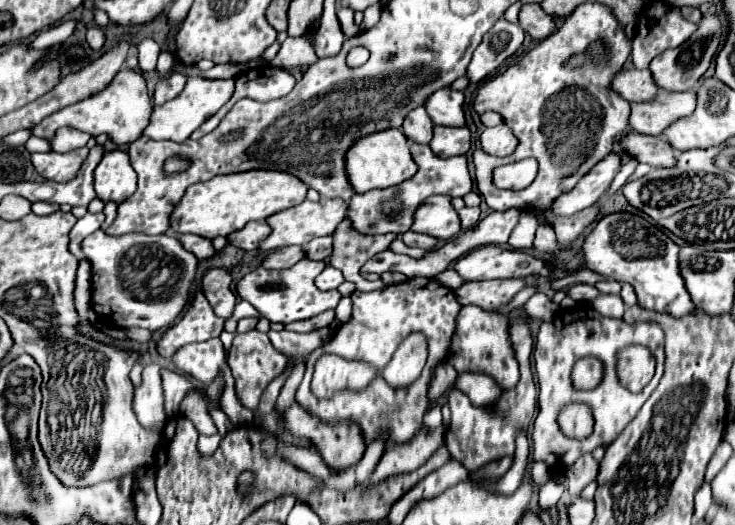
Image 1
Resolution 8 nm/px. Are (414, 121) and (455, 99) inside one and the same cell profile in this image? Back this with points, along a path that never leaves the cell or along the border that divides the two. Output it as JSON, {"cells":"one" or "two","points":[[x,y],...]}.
{"cells":"two","points":[[421,106],[425,107],[425,110],[428,112],[429,118],[431,119],[431,122],[433,122],[434,125]]}

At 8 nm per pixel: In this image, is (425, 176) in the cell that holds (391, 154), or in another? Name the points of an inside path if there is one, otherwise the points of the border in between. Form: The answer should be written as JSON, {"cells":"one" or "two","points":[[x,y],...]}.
{"cells":"two","points":[[354,193],[396,186],[413,177],[414,173],[417,172],[417,164],[414,163],[411,156],[409,142]]}

